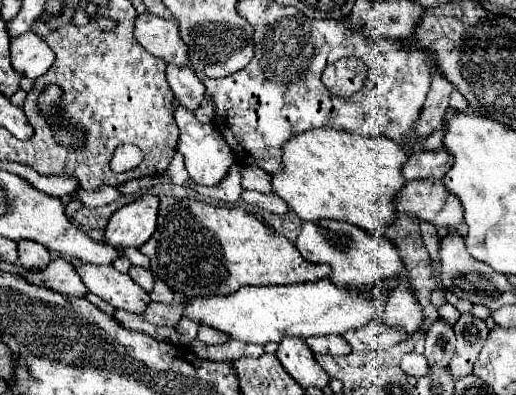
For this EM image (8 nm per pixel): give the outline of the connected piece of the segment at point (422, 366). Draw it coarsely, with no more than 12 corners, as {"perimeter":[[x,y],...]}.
{"perimeter":[[411,351],[401,359],[405,375],[419,379],[429,373],[425,355]]}

